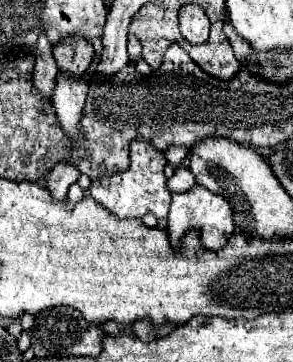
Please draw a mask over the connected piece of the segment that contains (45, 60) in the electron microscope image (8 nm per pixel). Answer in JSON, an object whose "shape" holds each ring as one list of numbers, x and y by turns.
{"shape":[[40,34,38,36,38,42,36,42,36,66,34,66,34,86,36,90,50,100,52,96,52,90,54,90,54,82,56,82,56,74,58,74,58,66,54,62,54,56,52,56,52,46,46,38,46,34]]}

